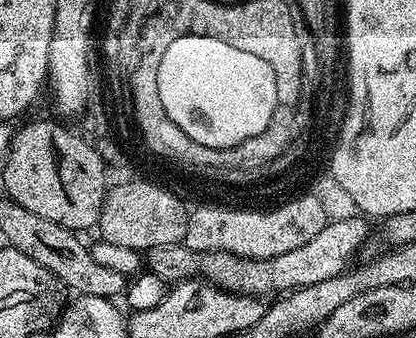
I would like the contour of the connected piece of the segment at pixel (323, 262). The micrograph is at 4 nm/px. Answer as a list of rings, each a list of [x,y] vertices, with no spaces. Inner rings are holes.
[[[363,216],[355,218],[339,218],[328,221],[326,226],[309,240],[309,244],[301,244],[301,248],[295,248],[289,252],[283,252],[281,256],[272,258],[248,258],[241,254],[230,254],[224,250],[200,251],[191,249],[183,242],[177,244],[165,244],[152,250],[146,251],[145,270],[146,273],[157,276],[160,280],[165,280],[169,284],[176,284],[187,279],[203,279],[214,285],[217,289],[225,293],[243,294],[252,296],[263,296],[259,294],[271,294],[270,296],[282,296],[290,291],[298,290],[301,286],[309,284],[321,284],[321,280],[333,280],[339,274],[347,273],[349,267],[356,261],[354,259],[359,254],[359,249],[367,242],[367,222]]]

